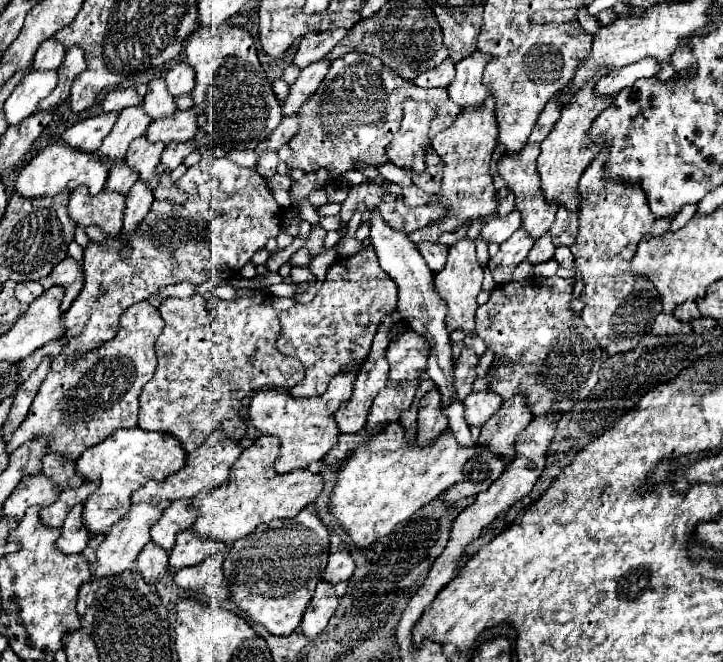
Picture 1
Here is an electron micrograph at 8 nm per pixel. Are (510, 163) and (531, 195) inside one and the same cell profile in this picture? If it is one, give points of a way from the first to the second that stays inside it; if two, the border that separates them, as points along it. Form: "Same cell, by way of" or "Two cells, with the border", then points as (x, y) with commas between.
Same cell, by way of (518, 169)

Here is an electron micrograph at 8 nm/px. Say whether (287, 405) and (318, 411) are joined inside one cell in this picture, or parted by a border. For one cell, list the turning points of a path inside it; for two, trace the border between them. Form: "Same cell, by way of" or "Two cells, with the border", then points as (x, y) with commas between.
Same cell, by way of (298, 406)

